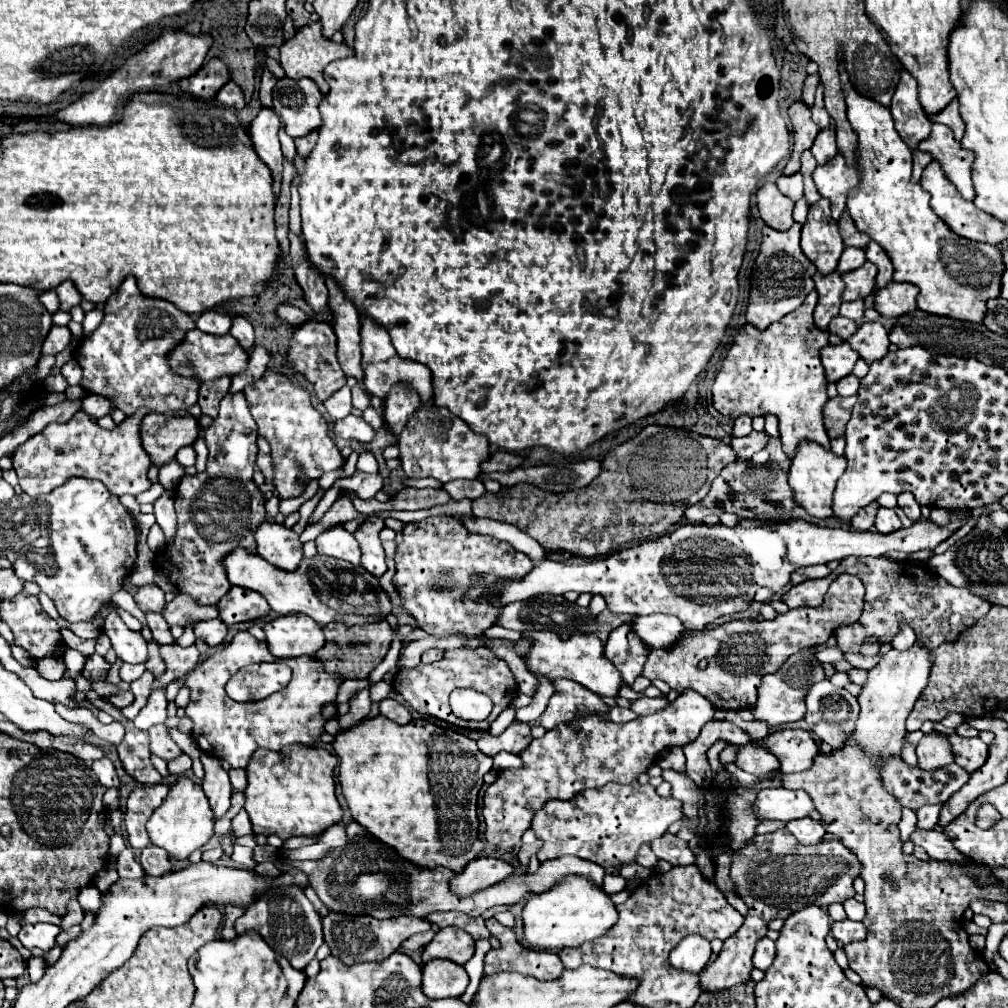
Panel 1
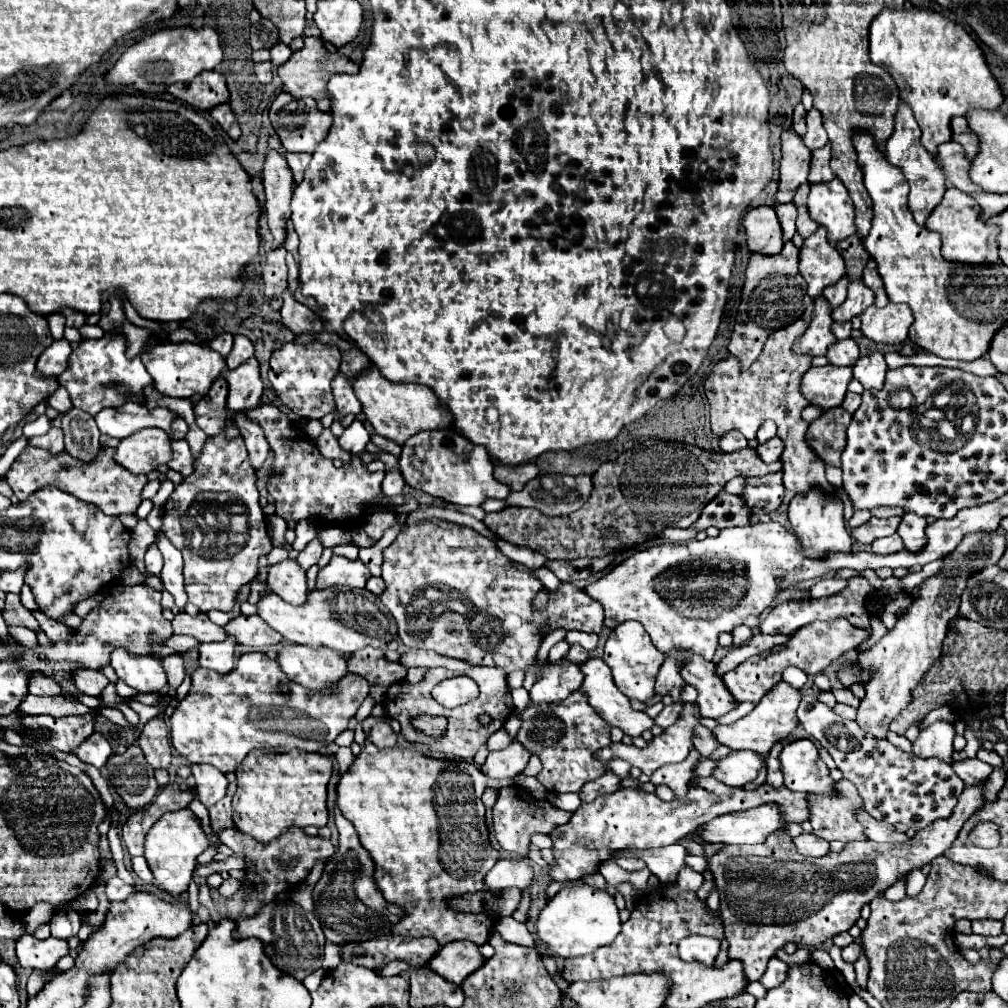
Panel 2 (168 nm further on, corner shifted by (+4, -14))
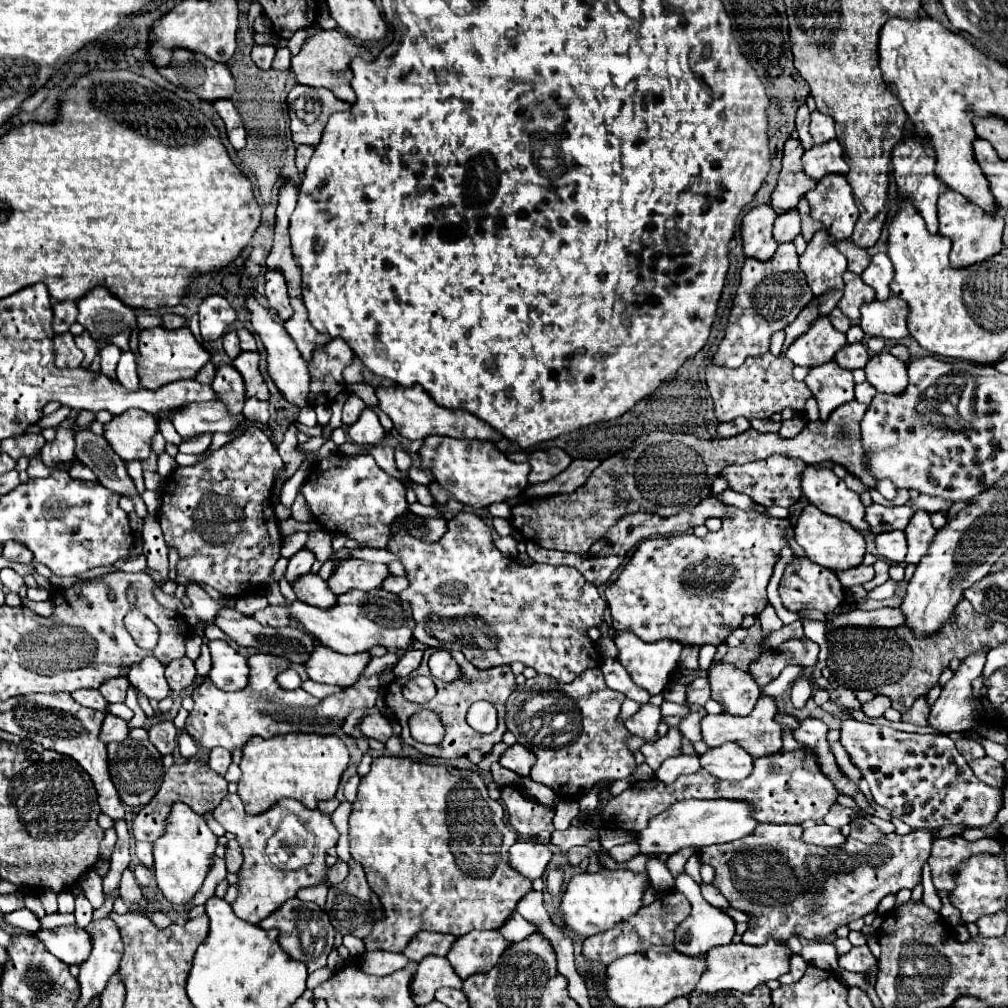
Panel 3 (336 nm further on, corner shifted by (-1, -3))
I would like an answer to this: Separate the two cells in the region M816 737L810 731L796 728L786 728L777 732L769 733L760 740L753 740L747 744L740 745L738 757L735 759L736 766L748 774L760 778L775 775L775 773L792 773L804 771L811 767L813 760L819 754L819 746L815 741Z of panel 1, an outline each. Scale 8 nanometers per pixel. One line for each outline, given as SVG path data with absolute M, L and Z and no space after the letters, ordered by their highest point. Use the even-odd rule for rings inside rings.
M786 728L769 733L760 740L753 740L753 743L767 748L778 758L781 772L792 773L811 767L815 756L819 754L819 746L815 739L816 737L810 731Z
M753 741L739 746L735 763L740 770L760 778L781 772L778 758L770 753L767 748L755 745Z

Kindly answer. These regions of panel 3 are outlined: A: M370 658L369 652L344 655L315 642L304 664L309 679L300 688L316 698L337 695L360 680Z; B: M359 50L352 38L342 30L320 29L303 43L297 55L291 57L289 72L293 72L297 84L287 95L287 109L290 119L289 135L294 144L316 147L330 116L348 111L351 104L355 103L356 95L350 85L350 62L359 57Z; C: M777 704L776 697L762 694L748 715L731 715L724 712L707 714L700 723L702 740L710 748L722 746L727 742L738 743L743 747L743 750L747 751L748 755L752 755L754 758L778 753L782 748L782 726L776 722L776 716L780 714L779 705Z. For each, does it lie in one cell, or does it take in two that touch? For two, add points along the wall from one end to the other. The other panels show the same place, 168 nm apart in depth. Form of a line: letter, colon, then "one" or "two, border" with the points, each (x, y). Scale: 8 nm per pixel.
A: two, border (309, 679), (327, 683), (344, 687)
B: two, border (297, 84), (326, 88), (340, 100), (345, 100), (350, 104)
C: one

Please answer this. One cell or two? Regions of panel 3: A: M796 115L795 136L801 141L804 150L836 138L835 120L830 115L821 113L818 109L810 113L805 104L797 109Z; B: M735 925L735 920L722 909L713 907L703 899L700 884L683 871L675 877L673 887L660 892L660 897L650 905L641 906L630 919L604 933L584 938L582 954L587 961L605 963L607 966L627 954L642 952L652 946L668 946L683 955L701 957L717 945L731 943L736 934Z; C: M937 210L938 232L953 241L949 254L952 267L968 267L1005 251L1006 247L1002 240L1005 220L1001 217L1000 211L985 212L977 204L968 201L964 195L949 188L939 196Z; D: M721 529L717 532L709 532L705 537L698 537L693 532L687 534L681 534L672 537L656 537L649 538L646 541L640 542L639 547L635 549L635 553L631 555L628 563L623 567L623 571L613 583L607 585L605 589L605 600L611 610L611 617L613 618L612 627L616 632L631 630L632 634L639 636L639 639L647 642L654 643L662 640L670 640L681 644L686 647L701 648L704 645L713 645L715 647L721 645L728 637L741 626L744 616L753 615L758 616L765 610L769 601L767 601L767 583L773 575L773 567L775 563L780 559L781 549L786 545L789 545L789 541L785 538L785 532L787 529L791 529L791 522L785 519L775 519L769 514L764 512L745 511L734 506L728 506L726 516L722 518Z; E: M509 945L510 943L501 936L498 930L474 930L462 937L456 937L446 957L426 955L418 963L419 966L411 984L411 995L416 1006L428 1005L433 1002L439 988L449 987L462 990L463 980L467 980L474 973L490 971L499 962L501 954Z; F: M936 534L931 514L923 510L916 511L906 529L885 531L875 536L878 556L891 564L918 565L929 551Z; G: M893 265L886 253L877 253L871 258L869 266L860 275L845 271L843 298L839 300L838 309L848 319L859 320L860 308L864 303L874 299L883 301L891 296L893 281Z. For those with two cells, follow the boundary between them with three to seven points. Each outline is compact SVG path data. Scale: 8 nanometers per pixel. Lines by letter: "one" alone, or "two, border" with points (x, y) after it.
A: two, border (810, 113), (808, 131), (814, 143)
B: two, border (673, 887), (686, 898), (691, 906), (690, 912), (674, 929), (674, 947)
C: one
D: one
E: two, border (446, 957), (454, 972), (462, 980)
F: two, border (904, 530), (906, 542), (904, 563)
G: two, border (860, 275), (874, 291), (876, 298)

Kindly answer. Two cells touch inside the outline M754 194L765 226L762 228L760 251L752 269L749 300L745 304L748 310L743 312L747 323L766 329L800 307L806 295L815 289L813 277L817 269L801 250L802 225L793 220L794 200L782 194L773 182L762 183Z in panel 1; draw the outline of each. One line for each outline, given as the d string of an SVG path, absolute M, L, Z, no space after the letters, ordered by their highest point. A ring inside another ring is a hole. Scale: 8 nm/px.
M773 182L762 183L754 193L760 218L769 228L785 231L794 225L794 200L782 194Z
M794 223L785 231L769 228L768 225L762 228L762 243L752 269L749 300L745 304L748 310L743 310L747 323L756 328L766 329L773 322L790 315L815 289L813 277L817 269L801 250L801 228L799 223Z

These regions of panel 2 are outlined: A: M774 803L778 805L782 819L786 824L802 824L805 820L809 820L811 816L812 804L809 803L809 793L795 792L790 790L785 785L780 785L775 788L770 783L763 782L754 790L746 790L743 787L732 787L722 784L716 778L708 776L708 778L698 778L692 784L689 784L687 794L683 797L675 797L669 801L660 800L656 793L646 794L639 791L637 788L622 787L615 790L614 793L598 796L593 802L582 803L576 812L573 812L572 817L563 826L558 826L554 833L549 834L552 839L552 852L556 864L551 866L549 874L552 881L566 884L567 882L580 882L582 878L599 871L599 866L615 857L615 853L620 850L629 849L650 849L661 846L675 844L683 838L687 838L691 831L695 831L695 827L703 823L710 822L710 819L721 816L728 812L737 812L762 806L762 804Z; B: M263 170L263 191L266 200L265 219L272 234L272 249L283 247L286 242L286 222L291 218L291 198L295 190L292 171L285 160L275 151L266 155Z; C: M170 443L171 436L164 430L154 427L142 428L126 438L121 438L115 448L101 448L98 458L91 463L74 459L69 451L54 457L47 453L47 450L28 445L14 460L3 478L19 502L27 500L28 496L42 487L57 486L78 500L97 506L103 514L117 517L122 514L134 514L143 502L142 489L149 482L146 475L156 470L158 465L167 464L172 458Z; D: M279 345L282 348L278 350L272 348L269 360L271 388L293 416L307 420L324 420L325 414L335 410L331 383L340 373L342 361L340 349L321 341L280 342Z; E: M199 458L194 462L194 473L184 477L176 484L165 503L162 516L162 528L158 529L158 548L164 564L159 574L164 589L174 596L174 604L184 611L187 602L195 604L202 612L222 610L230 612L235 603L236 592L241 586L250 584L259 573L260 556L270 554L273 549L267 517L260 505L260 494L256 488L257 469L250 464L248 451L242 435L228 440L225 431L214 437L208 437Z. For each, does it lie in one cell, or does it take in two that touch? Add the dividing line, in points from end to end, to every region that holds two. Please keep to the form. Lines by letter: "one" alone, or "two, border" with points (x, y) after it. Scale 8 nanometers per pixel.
A: one
B: one
C: two, border (115, 448), (113, 459), (118, 464), (134, 473), (145, 475)
D: one
E: two, border (158, 532), (181, 553), (184, 588), (189, 600)

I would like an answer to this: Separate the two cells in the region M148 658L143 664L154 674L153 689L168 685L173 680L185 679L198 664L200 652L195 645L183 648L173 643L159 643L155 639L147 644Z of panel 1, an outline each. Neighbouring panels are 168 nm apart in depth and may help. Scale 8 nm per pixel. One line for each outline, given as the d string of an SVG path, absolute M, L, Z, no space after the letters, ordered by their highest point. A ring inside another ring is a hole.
M155 639L148 642L148 658L147 661L143 663L146 669L150 670L150 672L154 674L155 678L159 678L162 674L164 674L166 670L165 662L162 660L162 657L159 653L159 645L160 643L157 642Z
M174 641L173 643L160 643L159 648L166 670L159 678L154 679L153 689L168 685L173 680L183 681L188 672L191 672L200 661L200 652L195 645L183 648Z

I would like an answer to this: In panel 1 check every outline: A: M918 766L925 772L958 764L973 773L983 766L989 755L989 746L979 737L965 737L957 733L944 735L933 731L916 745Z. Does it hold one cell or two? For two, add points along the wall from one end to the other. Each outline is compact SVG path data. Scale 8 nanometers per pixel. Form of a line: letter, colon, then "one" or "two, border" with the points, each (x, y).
A: two, border (946, 735), (945, 738), (955, 762)

